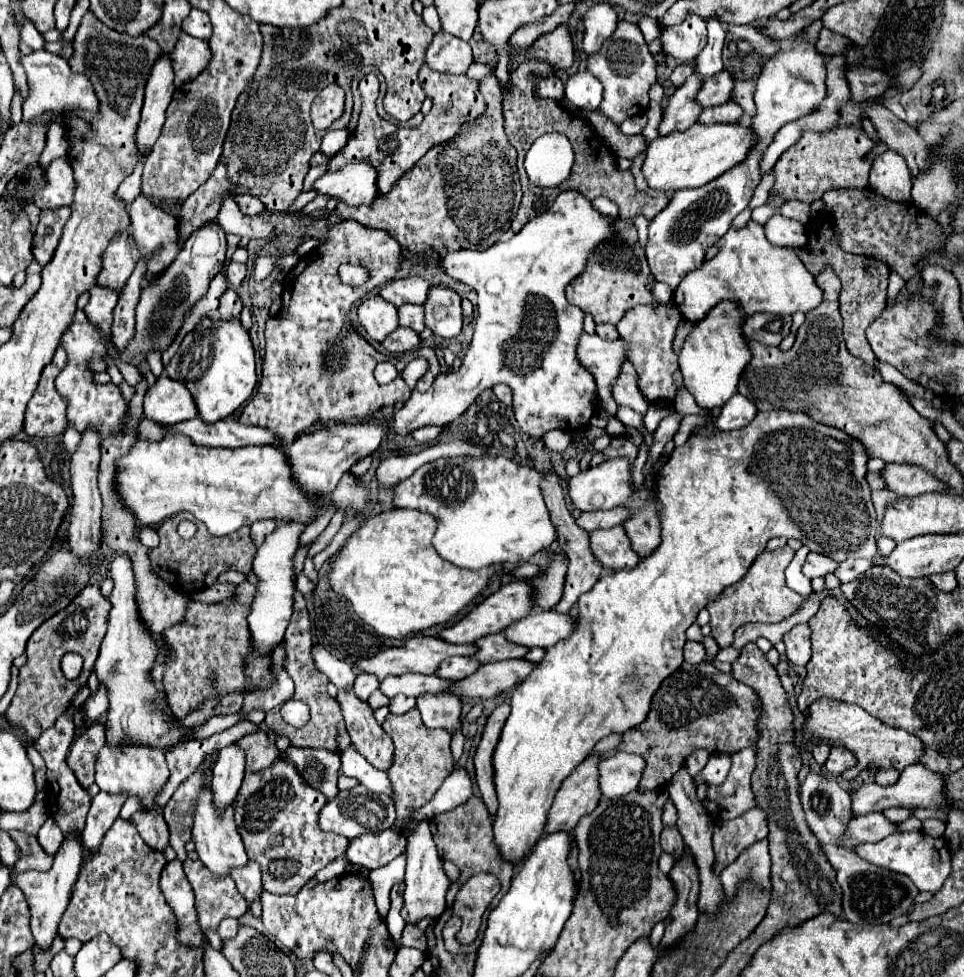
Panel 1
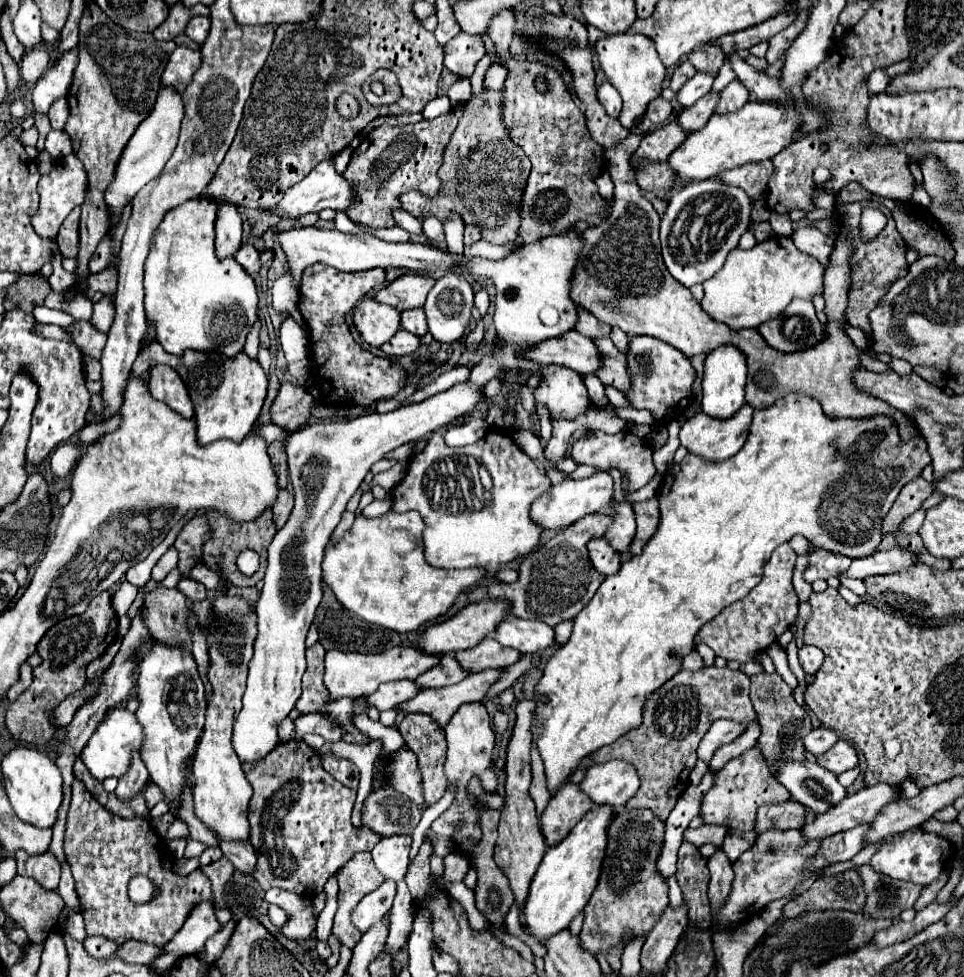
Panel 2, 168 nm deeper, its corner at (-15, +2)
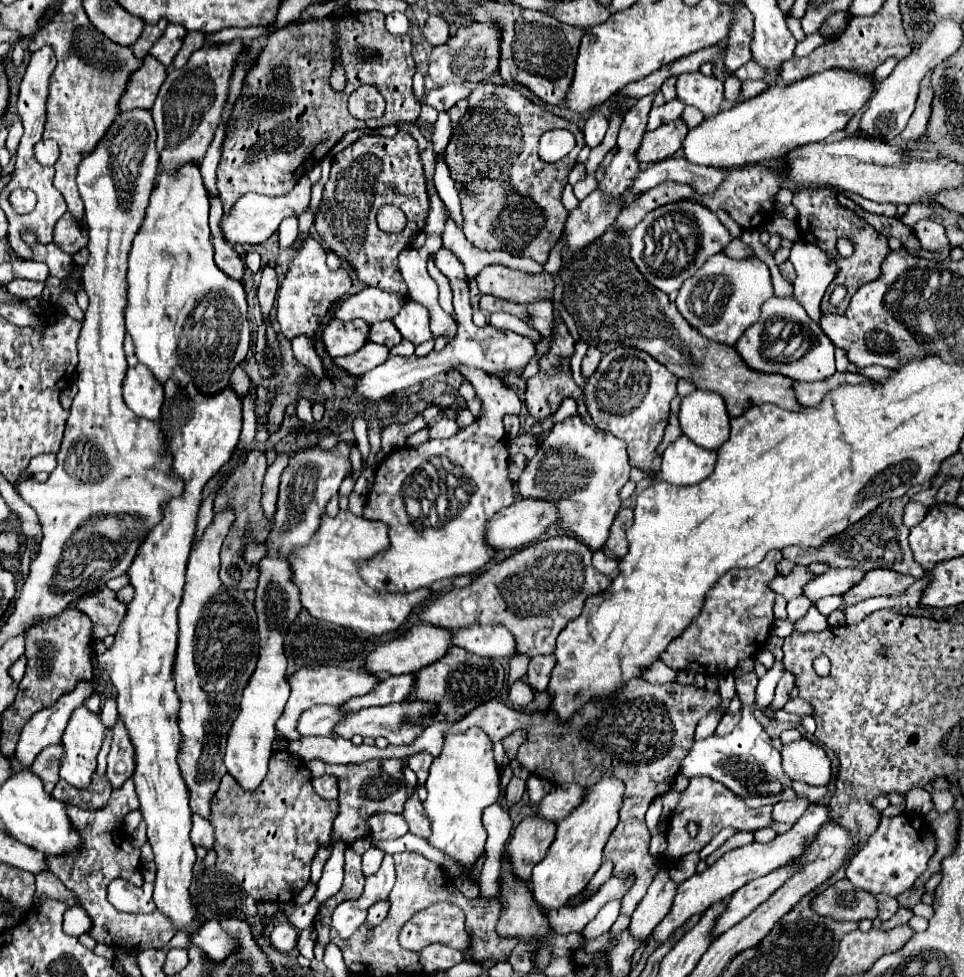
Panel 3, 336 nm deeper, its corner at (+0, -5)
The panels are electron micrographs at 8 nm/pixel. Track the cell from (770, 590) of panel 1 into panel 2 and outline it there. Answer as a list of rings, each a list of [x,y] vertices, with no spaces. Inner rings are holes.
[[[789,543],[779,545],[767,565],[763,567],[763,577],[761,581],[747,593],[747,597],[739,599],[737,603],[731,603],[725,607],[713,621],[703,625],[699,633],[695,635],[695,645],[705,643],[709,645],[715,655],[725,657],[725,659],[737,659],[739,663],[751,661],[757,653],[765,651],[771,643],[775,643],[795,621],[797,617],[797,607],[799,599],[793,591],[791,577],[793,577],[793,567],[795,567],[797,555],[789,547]]]

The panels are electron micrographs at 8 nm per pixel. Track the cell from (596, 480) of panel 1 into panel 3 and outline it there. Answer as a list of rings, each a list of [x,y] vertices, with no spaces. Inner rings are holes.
[[[518,498],[512,506],[502,508],[492,522],[488,522],[488,542],[496,548],[496,550],[504,550],[504,548],[522,548],[532,544],[536,538],[540,538],[542,534],[546,534],[546,530],[550,526],[556,526],[560,520],[558,514],[558,504],[550,502],[550,500],[538,500],[538,498]]]

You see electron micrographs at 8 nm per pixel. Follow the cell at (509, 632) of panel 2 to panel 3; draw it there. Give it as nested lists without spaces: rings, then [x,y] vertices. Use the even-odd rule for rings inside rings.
[[[468,626],[454,632],[452,642],[484,658],[510,658],[516,650],[512,632],[502,626]]]

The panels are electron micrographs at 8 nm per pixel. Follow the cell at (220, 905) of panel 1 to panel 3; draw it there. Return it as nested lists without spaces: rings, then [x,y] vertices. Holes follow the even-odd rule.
[[[126,780],[124,786],[120,786],[118,790],[112,792],[112,800],[108,802],[108,808],[86,812],[72,804],[66,804],[68,818],[70,818],[72,826],[76,828],[76,832],[80,834],[82,846],[74,854],[46,856],[46,862],[48,862],[48,868],[60,878],[60,882],[74,894],[78,904],[92,918],[92,928],[88,934],[96,942],[118,948],[123,947],[131,952],[141,952],[148,947],[156,949],[164,947],[176,934],[176,928],[174,928],[172,920],[168,916],[164,916],[162,912],[152,912],[152,914],[118,912],[118,910],[114,910],[114,906],[110,906],[110,902],[104,896],[104,890],[108,888],[108,884],[114,878],[130,880],[132,874],[142,872],[140,850],[130,846],[130,838],[122,830],[124,816],[134,808],[138,808],[138,794],[134,790],[132,780]]]

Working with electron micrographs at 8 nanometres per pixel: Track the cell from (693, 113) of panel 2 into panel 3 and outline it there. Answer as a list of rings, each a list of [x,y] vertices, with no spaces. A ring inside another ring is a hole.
[[[682,118],[662,124],[660,128],[652,130],[652,132],[646,132],[642,146],[638,150],[638,160],[640,162],[656,162],[656,160],[674,156],[680,150],[686,134],[688,134],[688,126],[684,124]]]

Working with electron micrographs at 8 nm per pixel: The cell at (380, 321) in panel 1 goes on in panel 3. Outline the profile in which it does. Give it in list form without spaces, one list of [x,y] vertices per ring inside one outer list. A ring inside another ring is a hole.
[[[332,320],[322,332],[322,340],[330,356],[346,356],[358,352],[370,336],[370,324],[364,320]]]

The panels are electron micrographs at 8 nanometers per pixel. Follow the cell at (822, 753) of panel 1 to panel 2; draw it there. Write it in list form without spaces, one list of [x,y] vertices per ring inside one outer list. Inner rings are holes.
[[[819,727],[819,729],[811,729],[805,737],[803,737],[803,745],[807,751],[811,751],[813,755],[823,755],[829,747],[833,747],[837,743],[837,735],[831,729]]]

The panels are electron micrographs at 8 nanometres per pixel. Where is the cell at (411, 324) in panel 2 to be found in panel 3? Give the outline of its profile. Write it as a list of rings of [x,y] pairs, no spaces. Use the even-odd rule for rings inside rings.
[[[376,322],[370,326],[370,340],[392,348],[402,342],[402,336],[390,322]]]

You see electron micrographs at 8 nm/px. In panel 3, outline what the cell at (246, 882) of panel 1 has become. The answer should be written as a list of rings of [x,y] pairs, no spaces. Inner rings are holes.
[[[194,814],[194,824],[192,824],[192,832],[190,838],[194,844],[202,844],[208,852],[214,850],[214,828],[210,824],[210,820],[204,820],[202,816]]]

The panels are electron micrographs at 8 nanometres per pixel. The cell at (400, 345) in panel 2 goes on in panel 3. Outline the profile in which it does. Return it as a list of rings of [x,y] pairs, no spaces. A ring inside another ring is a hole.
[[[368,342],[356,354],[344,356],[344,358],[336,358],[336,364],[342,366],[344,370],[348,370],[350,374],[362,376],[368,370],[376,368],[378,364],[382,364],[384,360],[388,360],[388,356],[390,356],[390,348],[388,346],[376,344],[376,342]]]

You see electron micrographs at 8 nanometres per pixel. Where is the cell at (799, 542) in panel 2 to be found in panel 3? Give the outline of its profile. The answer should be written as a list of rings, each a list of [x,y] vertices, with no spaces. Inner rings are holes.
[[[908,496],[884,500],[884,504],[880,504],[880,508],[876,508],[876,512],[872,512],[872,516],[864,516],[864,520],[860,520],[858,524],[854,524],[852,528],[848,528],[840,536],[836,536],[836,540],[832,540],[832,544],[824,544],[824,548],[804,550],[804,548],[788,546],[782,550],[782,556],[796,564],[828,562],[832,568],[834,566],[836,568],[854,566],[854,568],[864,568],[864,570],[892,568],[896,572],[910,574],[920,580],[926,576],[926,572],[924,572],[924,568],[920,568],[920,564],[916,564],[912,550],[908,546],[908,528],[902,524],[902,512],[904,512],[904,506],[908,504],[908,500],[910,500]]]

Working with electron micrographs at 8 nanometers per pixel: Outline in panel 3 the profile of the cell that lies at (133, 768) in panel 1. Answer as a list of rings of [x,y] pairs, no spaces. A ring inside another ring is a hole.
[[[84,706],[76,708],[62,736],[66,754],[60,766],[60,778],[76,788],[88,788],[106,732],[108,728],[102,724],[100,714],[94,714]]]

